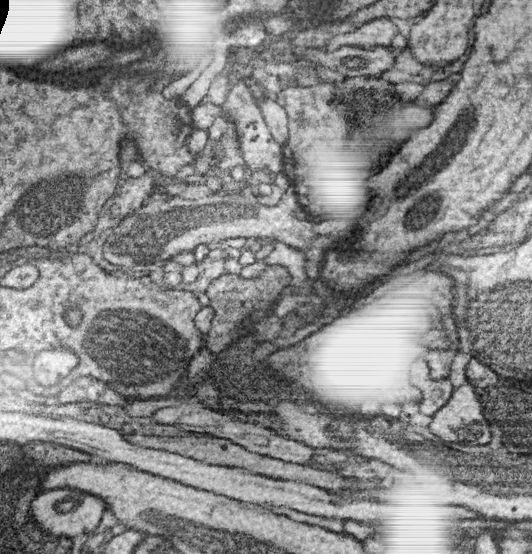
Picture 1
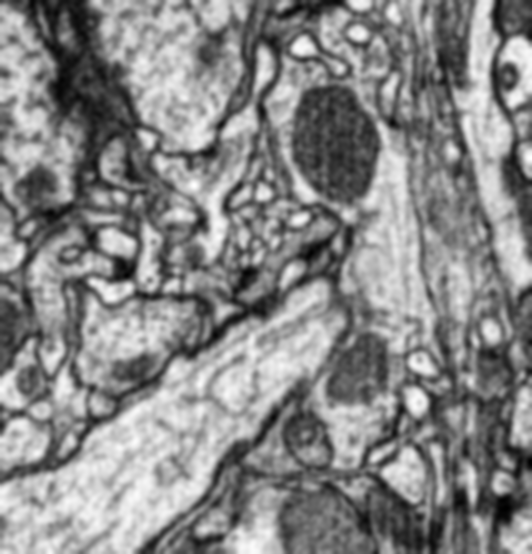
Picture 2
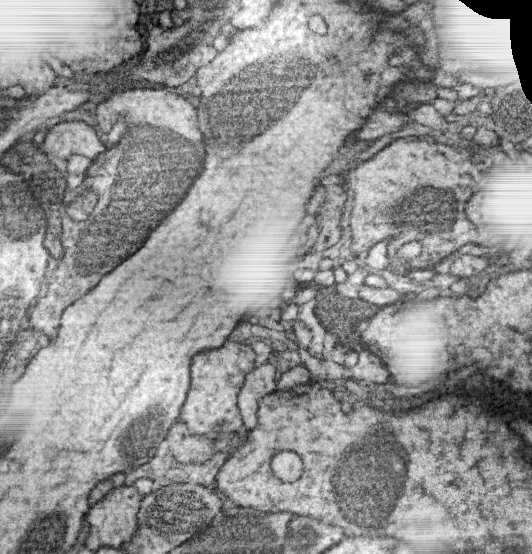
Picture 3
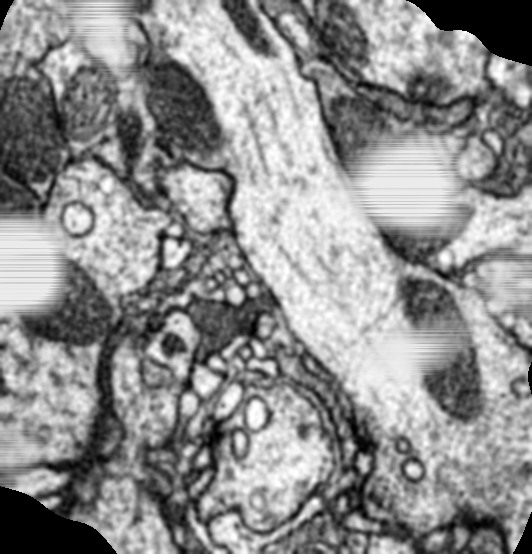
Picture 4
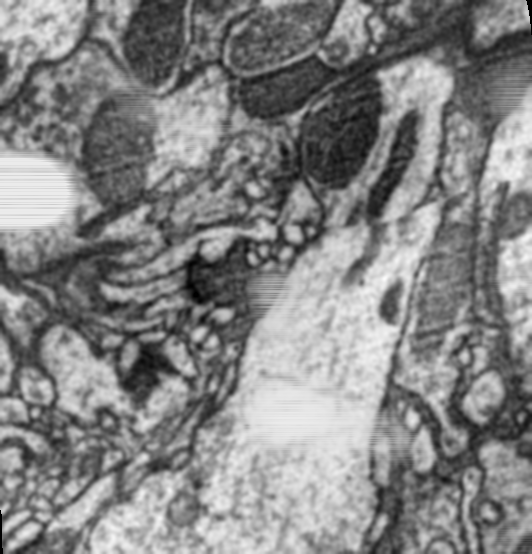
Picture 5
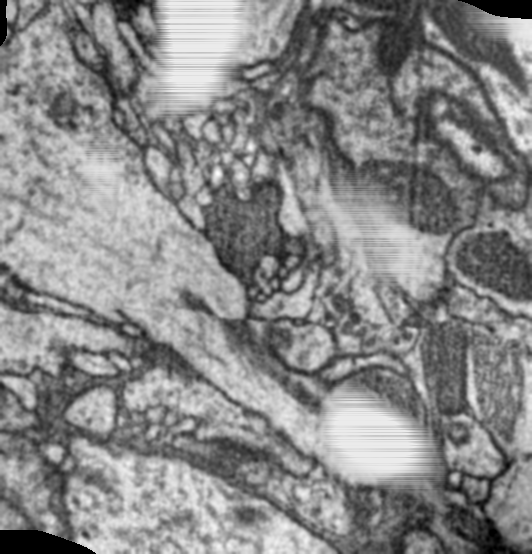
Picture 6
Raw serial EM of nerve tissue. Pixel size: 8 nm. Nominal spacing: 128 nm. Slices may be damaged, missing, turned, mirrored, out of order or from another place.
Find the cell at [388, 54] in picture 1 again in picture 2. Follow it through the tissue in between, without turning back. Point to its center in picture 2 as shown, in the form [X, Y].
[44, 273]

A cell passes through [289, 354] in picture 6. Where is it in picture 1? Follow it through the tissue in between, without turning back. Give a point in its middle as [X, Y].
[339, 133]

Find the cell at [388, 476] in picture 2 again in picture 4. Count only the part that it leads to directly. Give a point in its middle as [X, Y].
[474, 161]

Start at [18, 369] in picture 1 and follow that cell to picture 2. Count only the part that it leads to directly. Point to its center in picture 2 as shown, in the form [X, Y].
[334, 149]

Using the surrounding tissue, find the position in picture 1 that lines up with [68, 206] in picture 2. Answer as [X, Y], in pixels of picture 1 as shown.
[201, 78]

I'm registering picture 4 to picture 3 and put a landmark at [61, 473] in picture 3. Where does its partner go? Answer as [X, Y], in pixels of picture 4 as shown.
[168, 11]

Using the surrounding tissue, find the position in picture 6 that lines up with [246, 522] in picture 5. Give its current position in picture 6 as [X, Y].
[31, 160]

